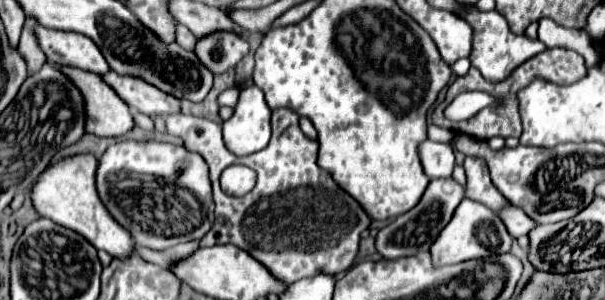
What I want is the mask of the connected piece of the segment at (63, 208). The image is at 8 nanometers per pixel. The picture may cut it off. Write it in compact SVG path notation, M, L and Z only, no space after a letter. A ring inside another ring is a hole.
M75 155L69 159L61 159L57 165L47 169L33 185L33 205L37 205L41 217L49 217L59 225L77 231L97 249L107 251L111 257L129 259L129 255L137 253L137 243L129 237L129 231L125 231L125 227L119 227L111 213L105 209L95 185L97 165L97 157L93 155Z

